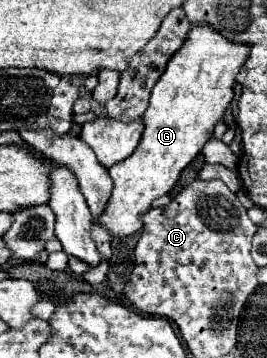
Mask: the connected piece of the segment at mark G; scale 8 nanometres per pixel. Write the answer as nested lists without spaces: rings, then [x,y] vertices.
[[[210,25],[194,27],[188,33],[186,43],[168,61],[166,71],[162,73],[162,77],[158,79],[158,83],[152,89],[150,107],[142,115],[142,121],[144,121],[142,141],[138,143],[136,151],[130,157],[126,157],[124,161],[120,161],[118,165],[112,165],[108,169],[108,175],[112,177],[114,187],[112,187],[112,195],[106,203],[106,209],[98,217],[98,221],[114,237],[128,237],[128,235],[134,235],[136,231],[140,231],[142,229],[142,215],[152,207],[152,201],[170,193],[172,187],[176,185],[182,169],[202,151],[204,143],[212,137],[216,121],[222,119],[224,111],[228,109],[228,105],[234,97],[232,87],[236,85],[236,75],[238,75],[240,67],[244,65],[246,57],[248,57],[248,45],[238,45],[238,43],[226,41]]]

